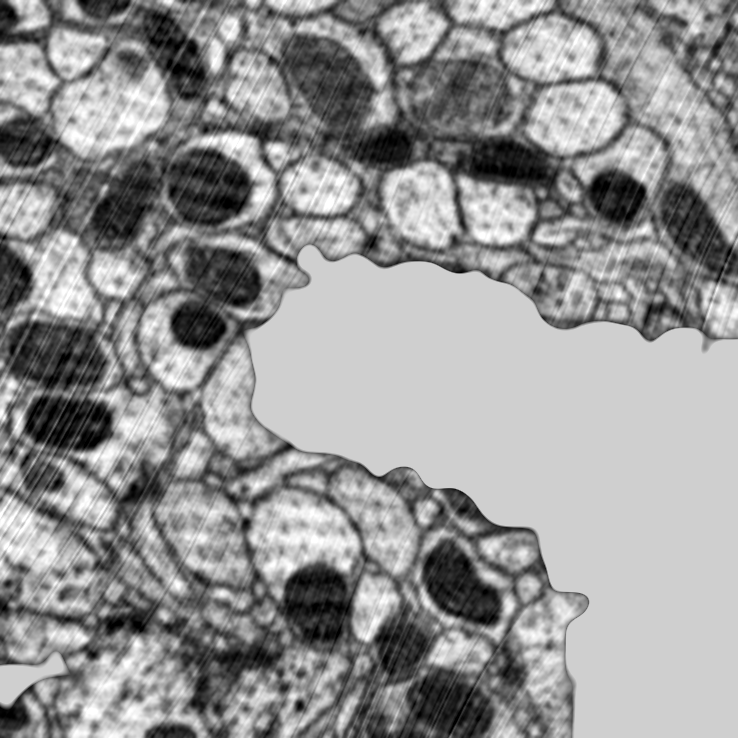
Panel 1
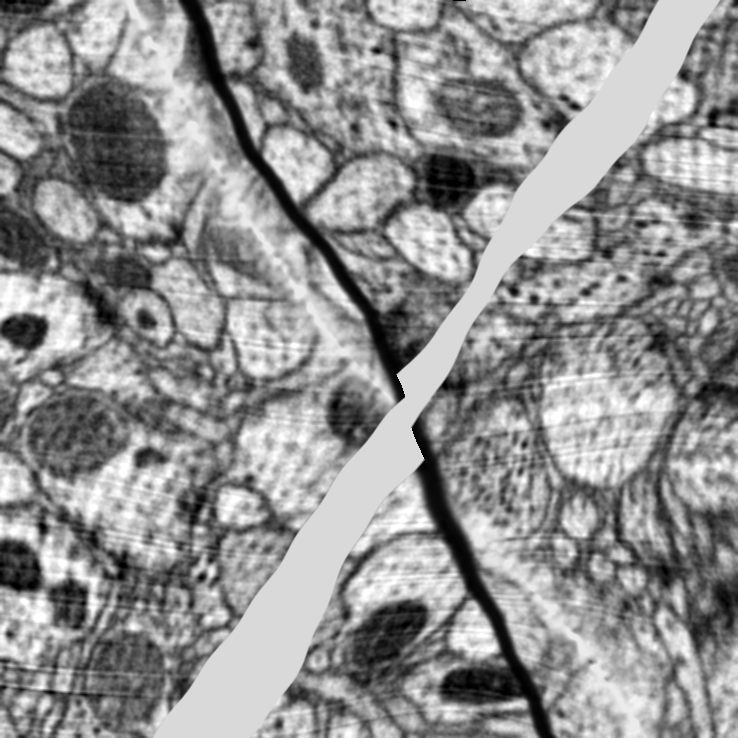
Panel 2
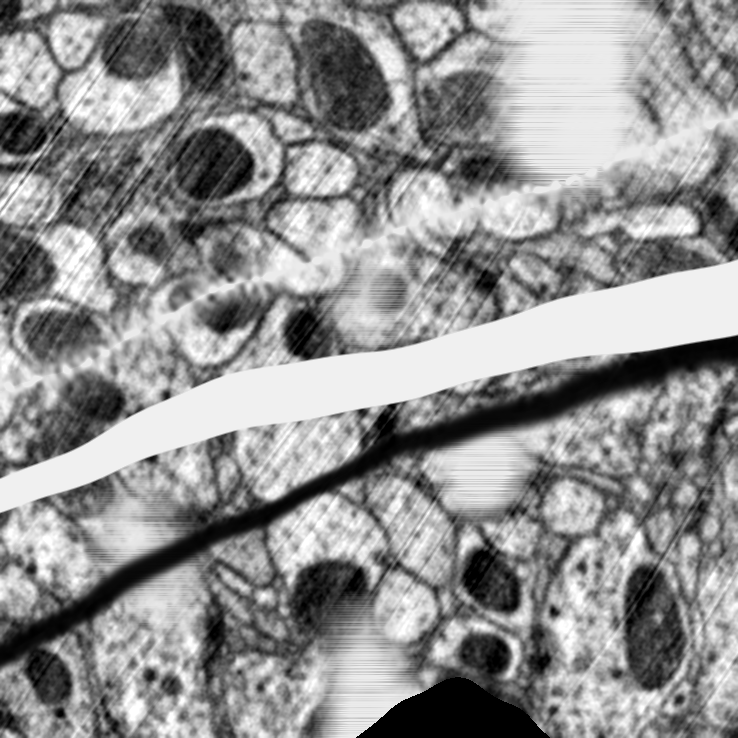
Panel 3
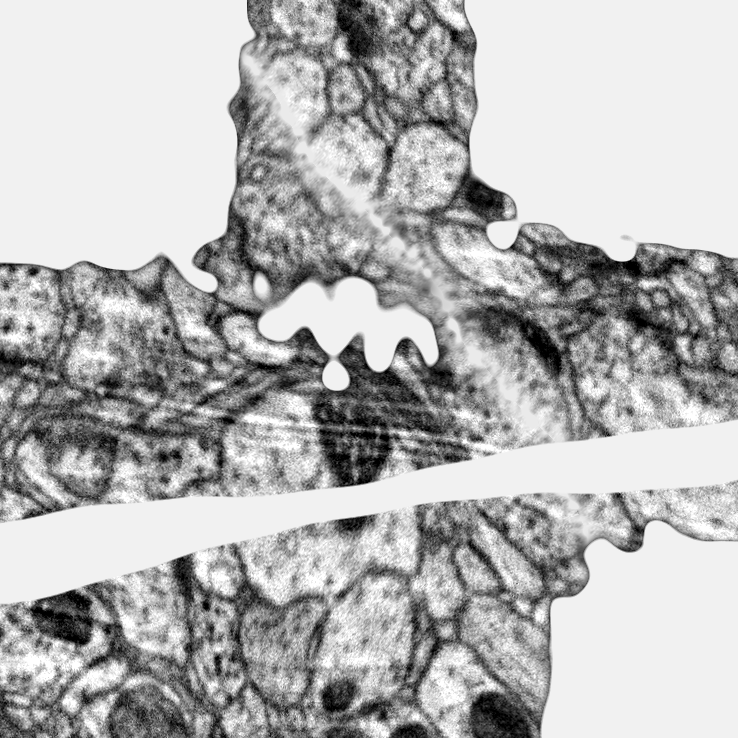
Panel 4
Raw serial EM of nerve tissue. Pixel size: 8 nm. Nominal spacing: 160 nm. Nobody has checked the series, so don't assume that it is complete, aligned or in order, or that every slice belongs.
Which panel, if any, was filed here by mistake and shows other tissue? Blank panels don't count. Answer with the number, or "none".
none

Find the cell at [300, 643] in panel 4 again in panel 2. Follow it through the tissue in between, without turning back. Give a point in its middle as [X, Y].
[258, 561]

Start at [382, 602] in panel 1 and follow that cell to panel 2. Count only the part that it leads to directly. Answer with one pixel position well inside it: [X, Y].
[477, 632]

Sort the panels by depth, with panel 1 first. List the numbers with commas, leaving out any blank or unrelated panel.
1, 3, 2, 4

